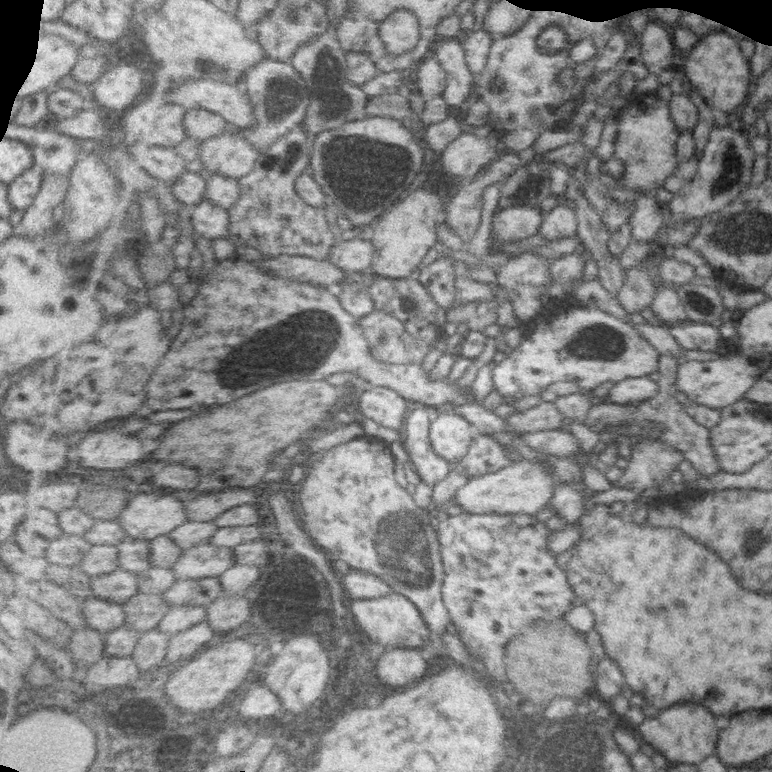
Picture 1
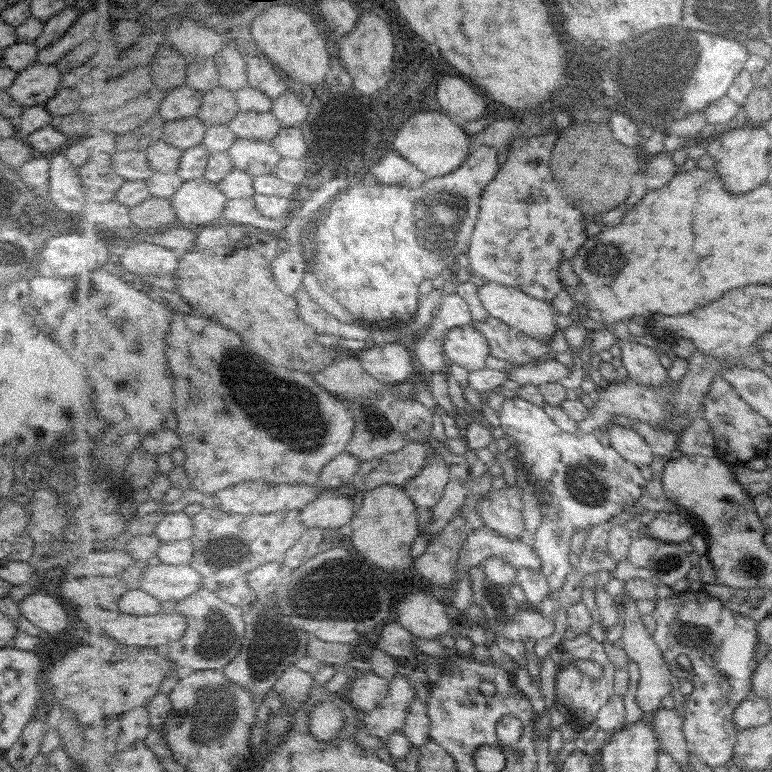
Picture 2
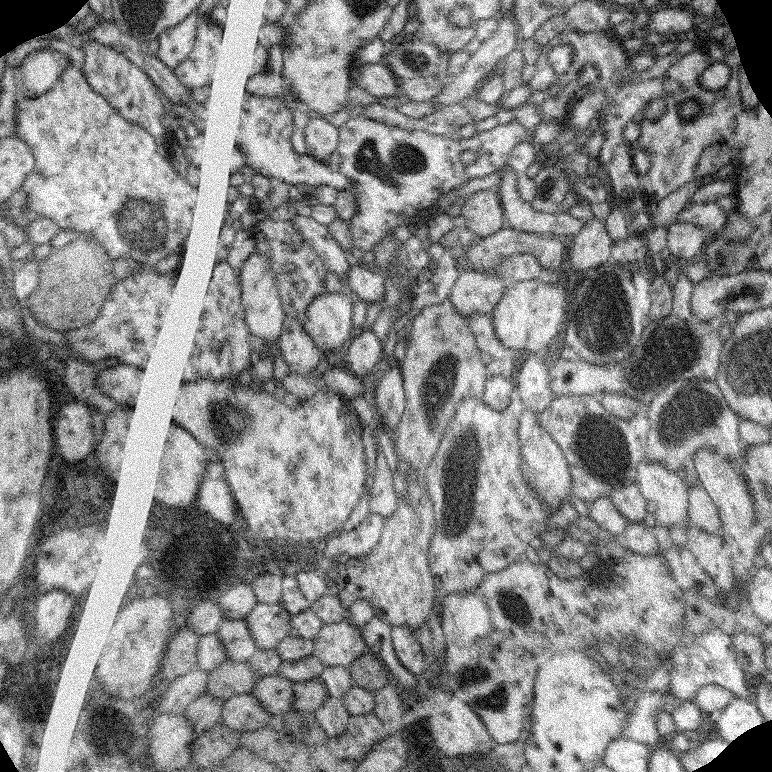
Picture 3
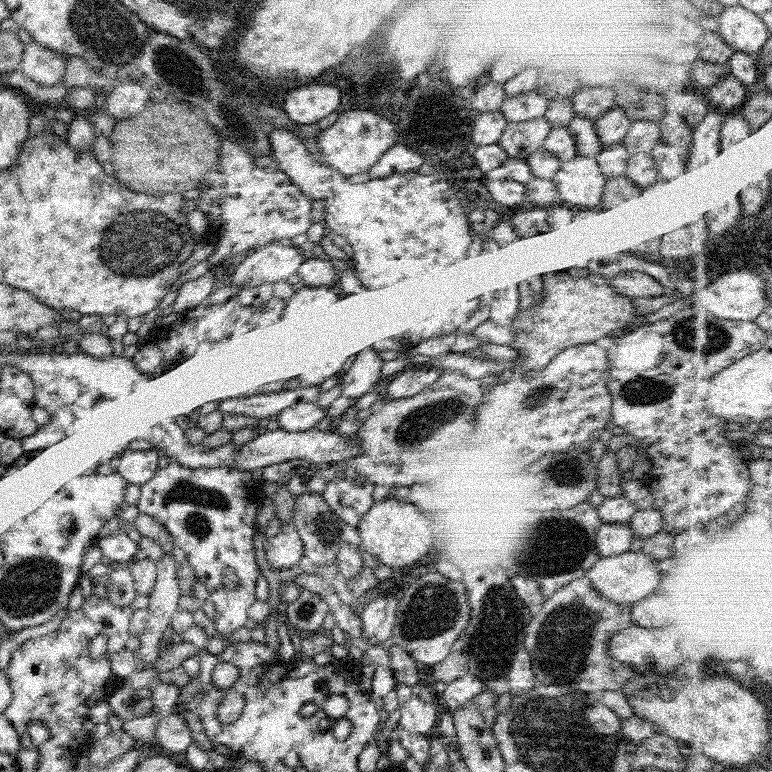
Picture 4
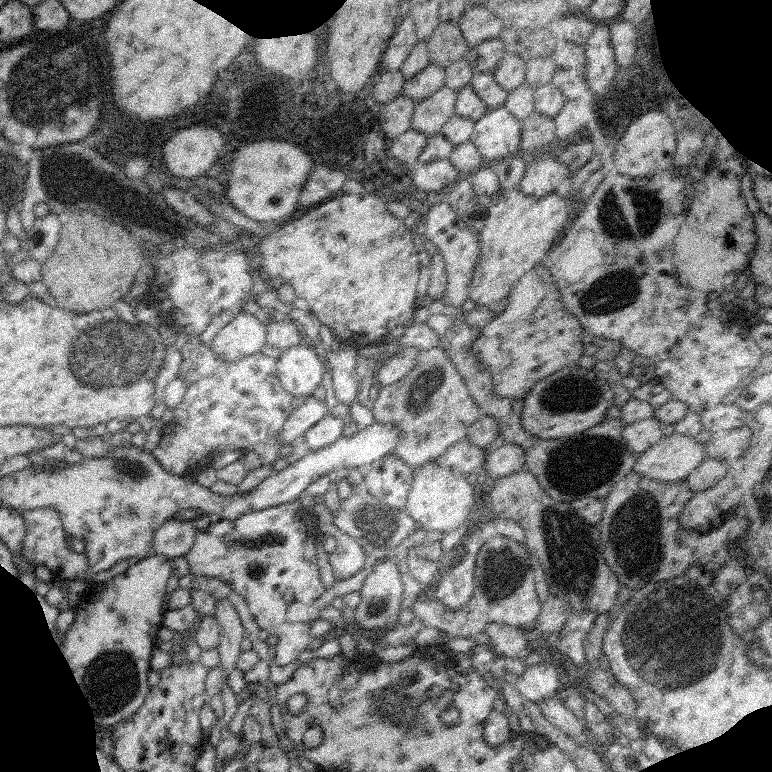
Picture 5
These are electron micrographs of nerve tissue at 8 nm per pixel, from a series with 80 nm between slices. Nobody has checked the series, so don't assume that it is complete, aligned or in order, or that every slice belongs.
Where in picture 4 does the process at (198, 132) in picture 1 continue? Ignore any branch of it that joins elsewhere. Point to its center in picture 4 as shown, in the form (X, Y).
(655, 610)

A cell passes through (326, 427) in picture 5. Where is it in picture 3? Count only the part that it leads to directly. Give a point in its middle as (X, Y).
(366, 281)

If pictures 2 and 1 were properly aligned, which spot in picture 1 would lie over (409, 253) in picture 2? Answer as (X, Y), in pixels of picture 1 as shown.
(383, 513)

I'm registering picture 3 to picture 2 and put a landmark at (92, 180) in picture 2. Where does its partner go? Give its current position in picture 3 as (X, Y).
(367, 740)

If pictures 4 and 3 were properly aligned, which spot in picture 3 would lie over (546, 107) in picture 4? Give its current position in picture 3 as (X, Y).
(246, 660)

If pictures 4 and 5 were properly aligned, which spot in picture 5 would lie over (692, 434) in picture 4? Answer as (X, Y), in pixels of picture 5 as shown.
(678, 326)

